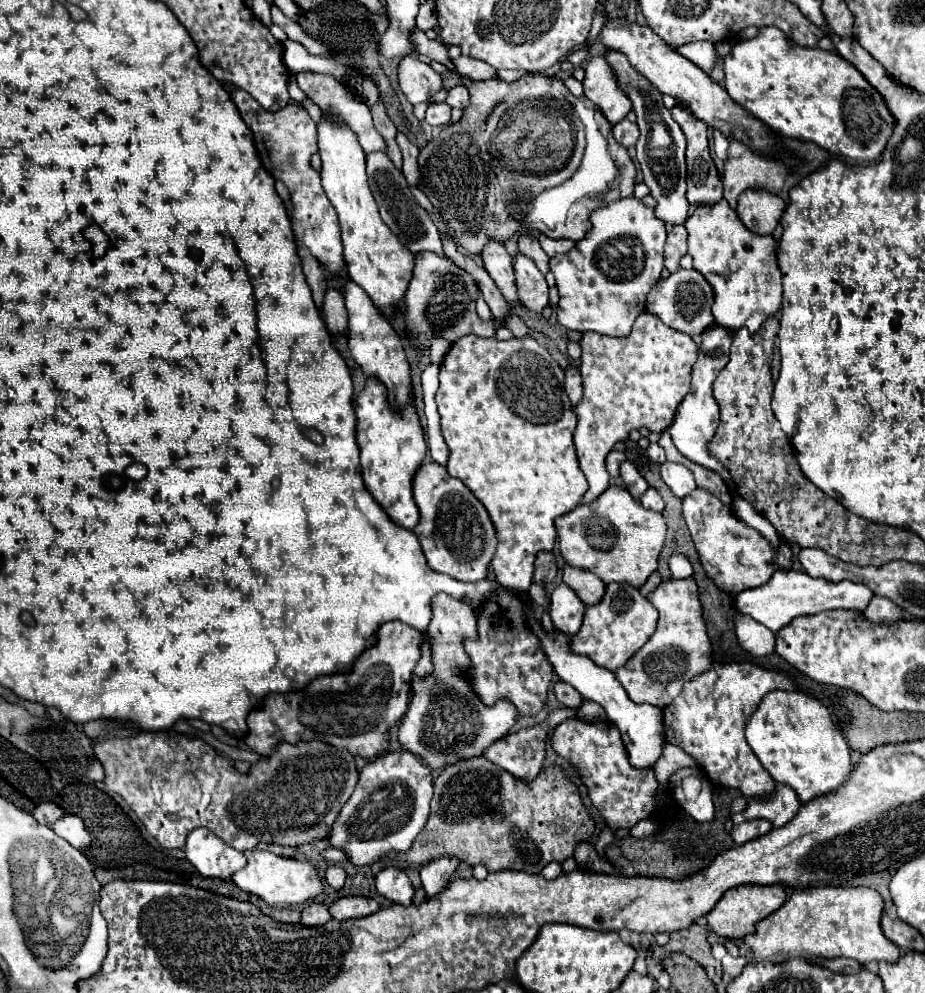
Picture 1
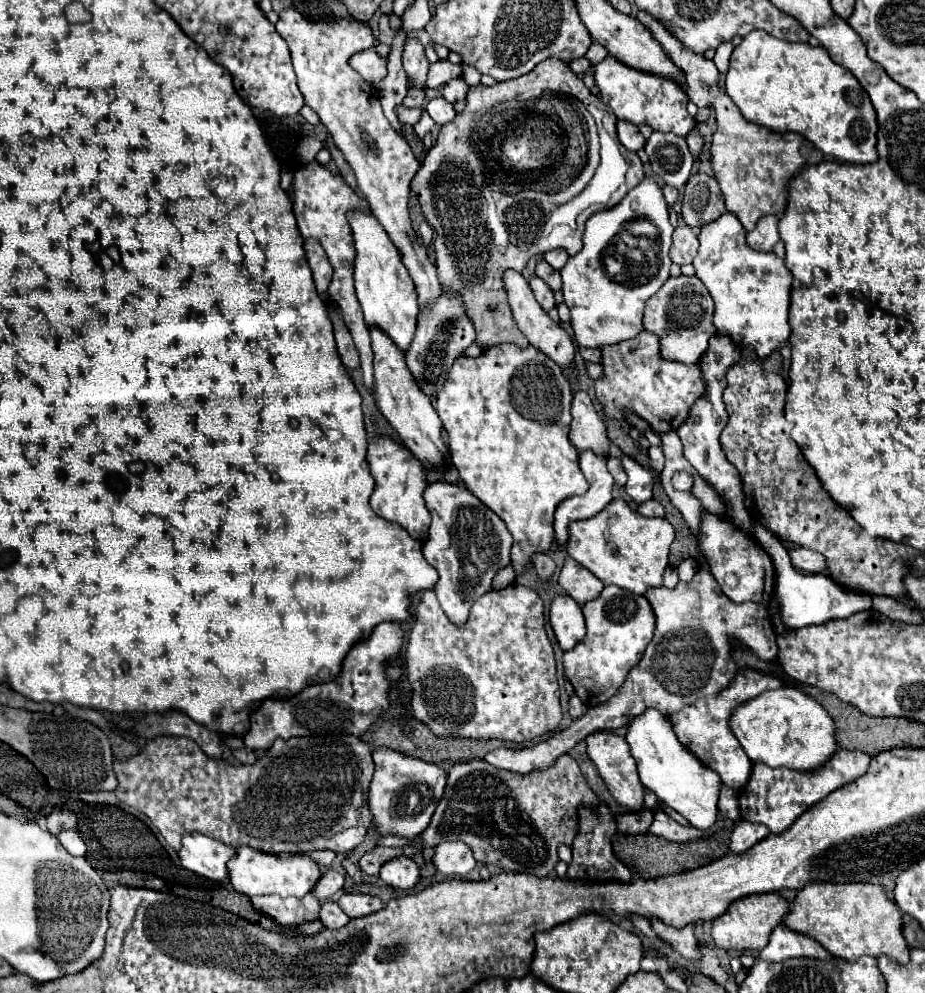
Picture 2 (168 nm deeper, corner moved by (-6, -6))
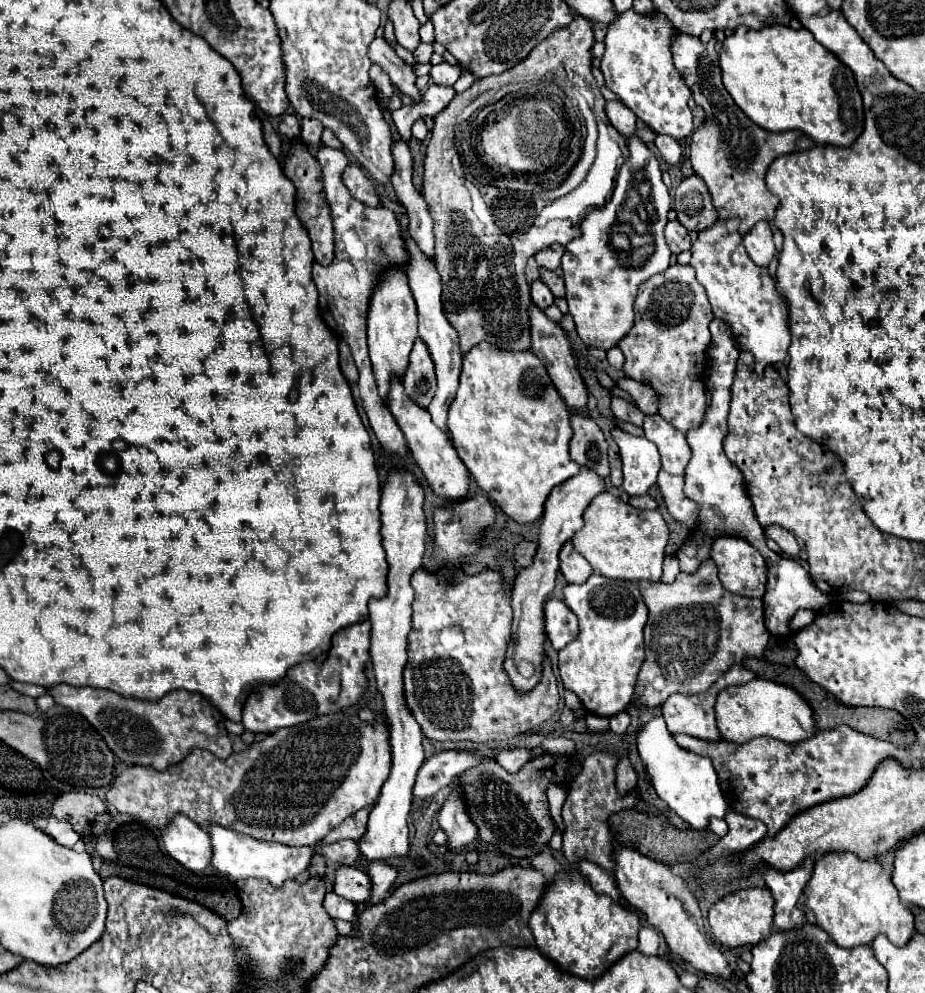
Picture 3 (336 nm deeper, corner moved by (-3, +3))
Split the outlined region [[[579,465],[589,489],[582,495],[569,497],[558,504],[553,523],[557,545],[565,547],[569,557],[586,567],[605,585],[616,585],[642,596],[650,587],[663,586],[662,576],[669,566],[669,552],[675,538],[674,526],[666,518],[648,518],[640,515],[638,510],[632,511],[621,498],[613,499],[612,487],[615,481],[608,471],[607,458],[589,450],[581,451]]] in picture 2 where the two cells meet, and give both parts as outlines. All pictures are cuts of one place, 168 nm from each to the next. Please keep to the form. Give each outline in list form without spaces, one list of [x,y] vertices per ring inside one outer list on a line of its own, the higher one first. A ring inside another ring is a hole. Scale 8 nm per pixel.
[[[592,451],[579,452],[579,465],[589,489],[582,495],[564,499],[554,514],[554,540],[558,546],[565,546],[569,540],[569,523],[591,519],[613,500],[612,487],[615,485],[607,468],[607,458]]]
[[[613,499],[591,519],[569,523],[569,540],[565,549],[569,557],[586,567],[605,585],[616,585],[644,596],[650,587],[663,586],[663,575],[669,566],[669,552],[675,538],[674,526],[666,518],[648,518],[632,511],[623,499]]]

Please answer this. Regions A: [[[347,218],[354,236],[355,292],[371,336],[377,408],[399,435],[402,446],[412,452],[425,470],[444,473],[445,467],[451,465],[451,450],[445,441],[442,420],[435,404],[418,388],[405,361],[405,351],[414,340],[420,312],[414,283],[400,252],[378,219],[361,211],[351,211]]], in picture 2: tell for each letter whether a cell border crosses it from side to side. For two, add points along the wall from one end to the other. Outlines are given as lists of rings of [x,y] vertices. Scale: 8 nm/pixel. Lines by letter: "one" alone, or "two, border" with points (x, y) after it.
A: two, border (369, 330), (372, 328), (380, 329), (404, 352)

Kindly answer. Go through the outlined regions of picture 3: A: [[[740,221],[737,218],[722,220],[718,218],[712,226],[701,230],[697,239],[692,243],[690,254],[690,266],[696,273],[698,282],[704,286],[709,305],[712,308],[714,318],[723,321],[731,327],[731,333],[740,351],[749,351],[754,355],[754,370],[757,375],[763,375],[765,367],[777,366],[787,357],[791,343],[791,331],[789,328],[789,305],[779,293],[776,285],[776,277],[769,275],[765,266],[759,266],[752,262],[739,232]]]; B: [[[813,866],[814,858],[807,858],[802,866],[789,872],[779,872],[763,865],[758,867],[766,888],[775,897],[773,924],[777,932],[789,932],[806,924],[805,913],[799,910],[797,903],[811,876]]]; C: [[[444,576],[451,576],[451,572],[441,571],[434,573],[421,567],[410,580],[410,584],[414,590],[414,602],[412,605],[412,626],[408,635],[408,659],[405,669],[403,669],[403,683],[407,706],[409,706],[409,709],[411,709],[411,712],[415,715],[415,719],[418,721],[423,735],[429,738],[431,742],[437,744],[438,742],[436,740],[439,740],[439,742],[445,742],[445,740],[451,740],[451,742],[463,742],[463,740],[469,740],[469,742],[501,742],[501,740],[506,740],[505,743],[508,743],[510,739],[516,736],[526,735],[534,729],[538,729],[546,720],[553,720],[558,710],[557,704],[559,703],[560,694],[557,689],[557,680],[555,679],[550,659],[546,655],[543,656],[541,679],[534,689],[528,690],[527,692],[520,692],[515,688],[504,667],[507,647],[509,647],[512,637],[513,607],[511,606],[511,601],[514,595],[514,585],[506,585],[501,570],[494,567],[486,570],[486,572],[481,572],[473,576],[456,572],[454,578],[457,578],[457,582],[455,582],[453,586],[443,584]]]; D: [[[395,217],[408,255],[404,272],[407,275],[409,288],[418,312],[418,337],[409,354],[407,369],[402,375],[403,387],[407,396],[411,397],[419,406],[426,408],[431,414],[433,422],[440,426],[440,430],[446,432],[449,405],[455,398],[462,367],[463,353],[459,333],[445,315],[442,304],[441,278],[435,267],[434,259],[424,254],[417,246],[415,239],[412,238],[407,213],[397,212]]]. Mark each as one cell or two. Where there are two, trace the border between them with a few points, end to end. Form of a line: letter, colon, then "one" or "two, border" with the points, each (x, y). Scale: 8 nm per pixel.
A: one
B: one
C: one
D: two, border (418, 337), (430, 352), (437, 383), (434, 394), (426, 408)

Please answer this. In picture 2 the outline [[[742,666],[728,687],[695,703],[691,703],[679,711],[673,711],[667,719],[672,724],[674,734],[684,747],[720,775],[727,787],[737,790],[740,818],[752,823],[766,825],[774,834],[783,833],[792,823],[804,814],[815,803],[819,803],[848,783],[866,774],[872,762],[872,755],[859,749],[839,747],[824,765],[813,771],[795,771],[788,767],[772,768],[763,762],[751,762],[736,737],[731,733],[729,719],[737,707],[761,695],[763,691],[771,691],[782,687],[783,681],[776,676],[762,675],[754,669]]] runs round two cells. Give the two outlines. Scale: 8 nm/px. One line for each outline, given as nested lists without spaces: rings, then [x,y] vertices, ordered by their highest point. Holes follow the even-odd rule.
[[[742,666],[728,687],[719,691],[717,695],[699,699],[667,716],[676,738],[682,742],[682,745],[697,756],[701,763],[716,771],[724,785],[737,791],[748,781],[752,762],[748,755],[745,755],[738,739],[731,733],[729,719],[732,711],[737,710],[737,707],[745,701],[761,695],[763,691],[771,691],[784,685],[781,679],[770,673],[762,675],[754,669],[745,669],[745,667]]]
[[[839,747],[824,765],[813,771],[795,771],[788,767],[772,768],[763,762],[753,762],[748,781],[737,792],[740,818],[766,825],[771,833],[783,833],[798,817],[836,791],[836,788],[852,783],[862,774],[866,774],[872,758],[872,755],[859,749]]]

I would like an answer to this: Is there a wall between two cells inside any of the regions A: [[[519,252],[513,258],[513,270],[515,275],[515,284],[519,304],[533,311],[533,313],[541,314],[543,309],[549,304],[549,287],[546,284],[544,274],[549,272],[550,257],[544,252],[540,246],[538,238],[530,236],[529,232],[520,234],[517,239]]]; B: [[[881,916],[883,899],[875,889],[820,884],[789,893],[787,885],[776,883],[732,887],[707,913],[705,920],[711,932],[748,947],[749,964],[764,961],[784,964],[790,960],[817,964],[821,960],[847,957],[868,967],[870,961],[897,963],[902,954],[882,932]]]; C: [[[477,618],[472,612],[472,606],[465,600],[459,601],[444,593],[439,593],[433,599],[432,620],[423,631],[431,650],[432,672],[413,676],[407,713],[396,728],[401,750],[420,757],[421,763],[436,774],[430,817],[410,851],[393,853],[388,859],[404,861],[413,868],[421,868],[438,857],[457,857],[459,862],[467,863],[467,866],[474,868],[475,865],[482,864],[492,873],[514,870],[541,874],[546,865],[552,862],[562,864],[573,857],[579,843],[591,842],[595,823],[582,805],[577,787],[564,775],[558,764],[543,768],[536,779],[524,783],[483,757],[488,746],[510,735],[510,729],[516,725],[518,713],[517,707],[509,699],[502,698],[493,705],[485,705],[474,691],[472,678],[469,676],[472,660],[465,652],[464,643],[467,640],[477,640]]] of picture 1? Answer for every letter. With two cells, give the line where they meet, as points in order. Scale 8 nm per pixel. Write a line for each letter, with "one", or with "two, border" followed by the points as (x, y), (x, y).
A: two, border (519, 252), (525, 254), (543, 274)
B: two, border (788, 892), (783, 903), (763, 918), (755, 926), (754, 932), (746, 934), (738, 941)
C: two, border (482, 756), (473, 756), (460, 760), (435, 773)

